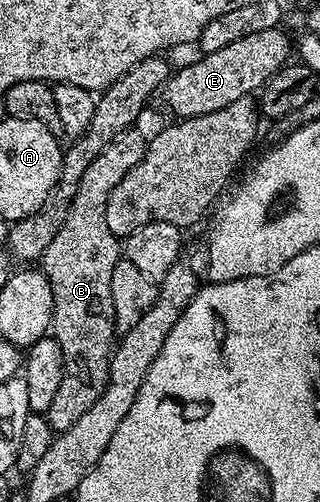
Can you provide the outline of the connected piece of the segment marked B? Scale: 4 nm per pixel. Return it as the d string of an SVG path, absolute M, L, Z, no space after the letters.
M134 127L116 137L103 149L102 154L87 166L87 171L83 171L79 191L75 191L75 199L69 201L67 219L63 227L59 227L55 239L51 239L51 247L47 247L39 262L41 272L51 283L53 296L51 336L59 343L59 351L63 351L63 380L59 383L59 392L55 394L47 414L49 425L54 431L71 427L71 423L76 423L86 411L91 411L91 407L103 395L105 384L109 381L109 359L115 348L111 271L115 271L115 263L122 260L123 245L111 231L111 227L107 227L107 199L111 199L111 191L115 191L115 187L119 187L122 179L143 159L147 137L139 130L140 128Z

